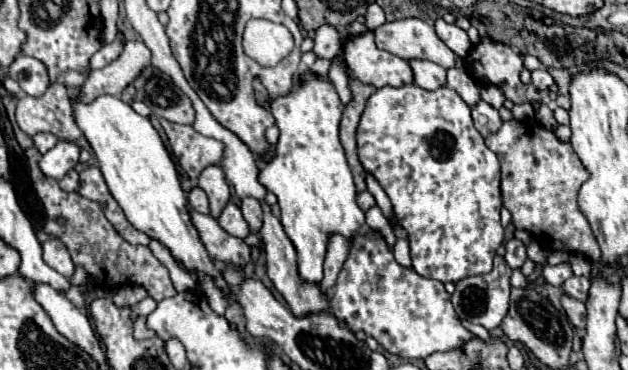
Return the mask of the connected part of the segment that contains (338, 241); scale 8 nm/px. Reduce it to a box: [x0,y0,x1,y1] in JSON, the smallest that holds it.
[321,234,351,292]

